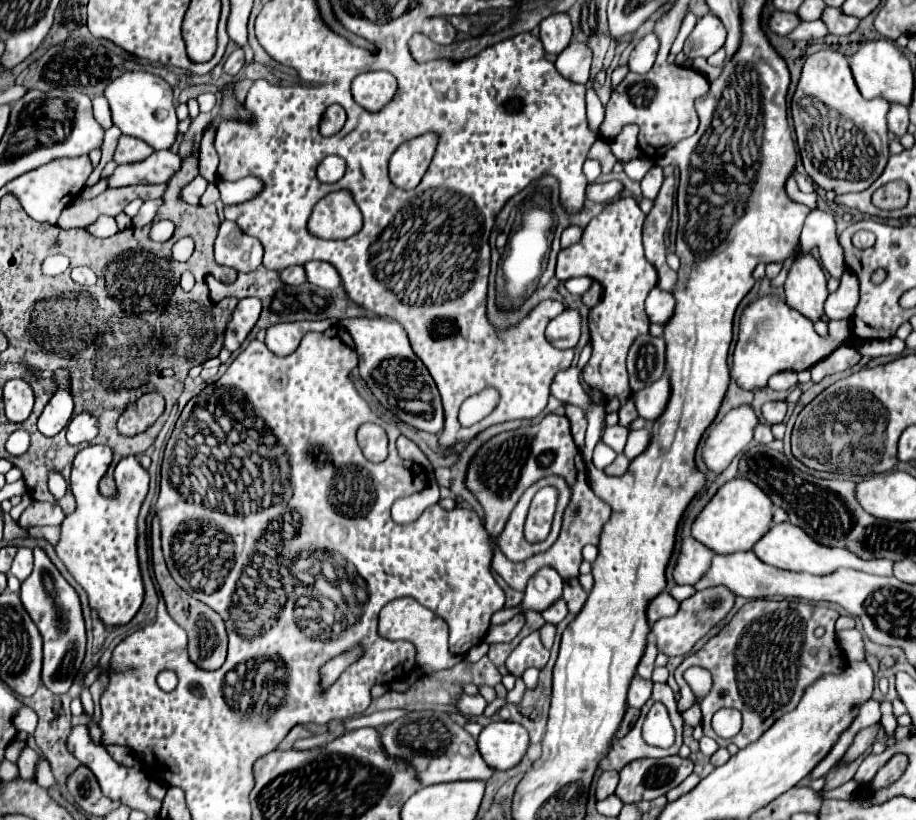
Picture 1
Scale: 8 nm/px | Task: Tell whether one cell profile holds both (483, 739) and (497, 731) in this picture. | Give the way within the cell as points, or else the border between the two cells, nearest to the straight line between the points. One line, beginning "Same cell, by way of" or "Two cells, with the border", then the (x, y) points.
Same cell, by way of (490, 738)

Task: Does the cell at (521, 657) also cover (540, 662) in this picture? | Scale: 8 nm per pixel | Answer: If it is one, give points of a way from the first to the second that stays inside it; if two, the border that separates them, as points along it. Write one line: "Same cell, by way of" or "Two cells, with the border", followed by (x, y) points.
Same cell, by way of (529, 650)

